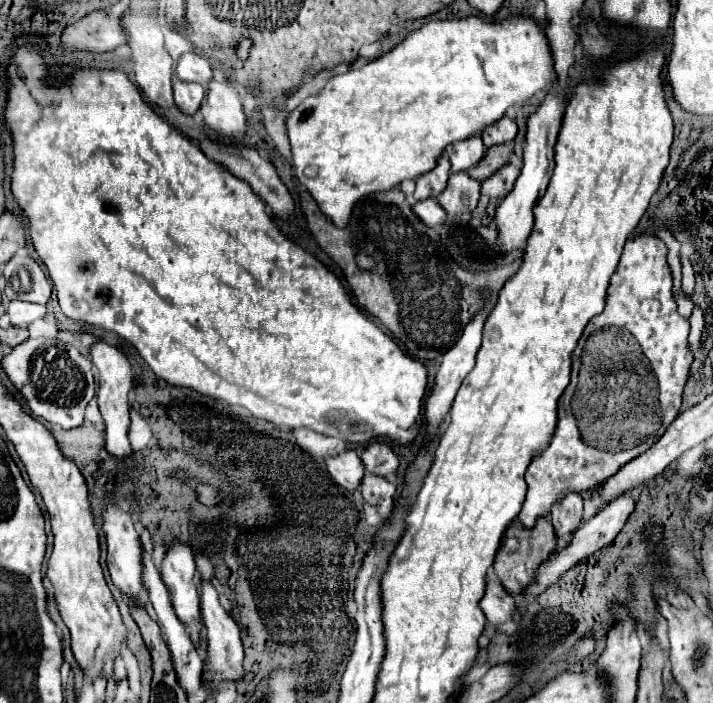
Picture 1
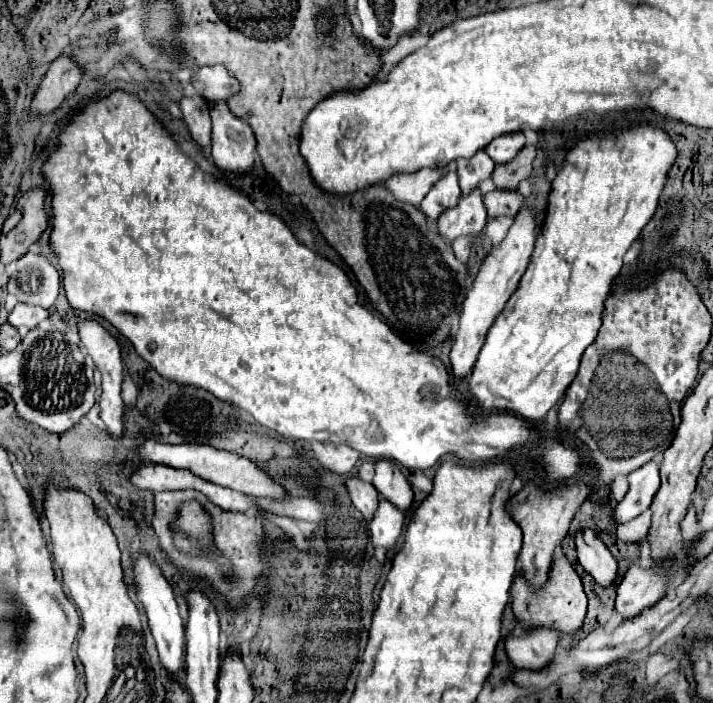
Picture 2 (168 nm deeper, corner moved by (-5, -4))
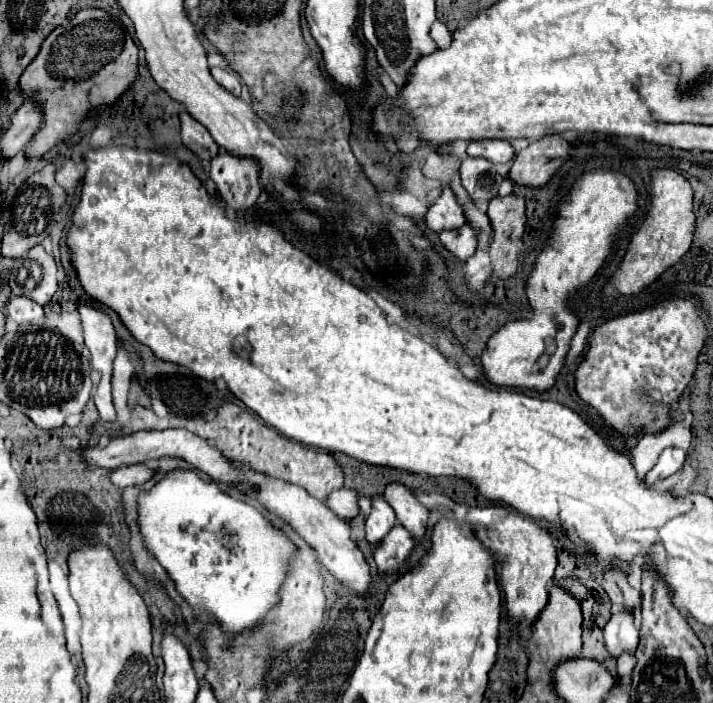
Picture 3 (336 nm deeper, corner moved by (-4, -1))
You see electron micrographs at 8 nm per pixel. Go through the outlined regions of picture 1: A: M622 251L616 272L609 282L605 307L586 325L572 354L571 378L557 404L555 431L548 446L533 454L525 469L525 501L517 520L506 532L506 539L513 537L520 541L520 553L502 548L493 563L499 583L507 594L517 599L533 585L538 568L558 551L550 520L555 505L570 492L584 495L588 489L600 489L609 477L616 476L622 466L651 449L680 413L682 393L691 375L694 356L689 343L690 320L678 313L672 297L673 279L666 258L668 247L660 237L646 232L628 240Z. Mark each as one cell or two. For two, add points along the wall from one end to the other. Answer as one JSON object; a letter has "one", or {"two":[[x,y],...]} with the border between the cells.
{"A":{"two":[[549,519],[543,516],[531,529],[525,528],[517,520]]}}

